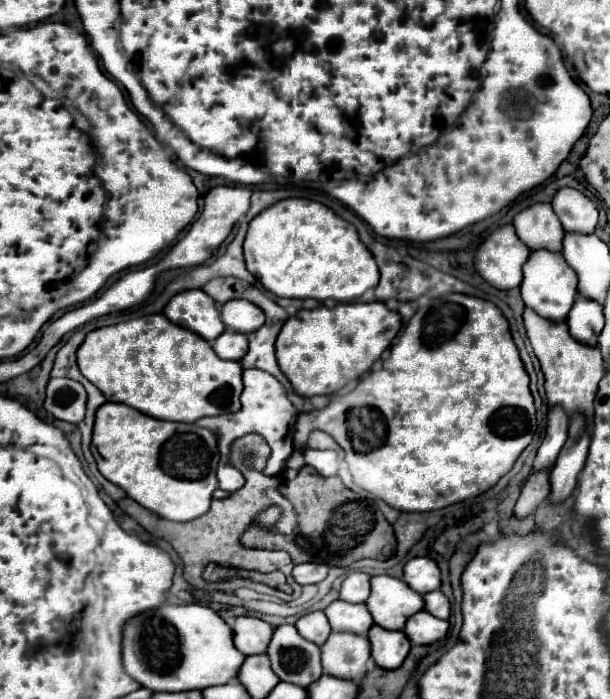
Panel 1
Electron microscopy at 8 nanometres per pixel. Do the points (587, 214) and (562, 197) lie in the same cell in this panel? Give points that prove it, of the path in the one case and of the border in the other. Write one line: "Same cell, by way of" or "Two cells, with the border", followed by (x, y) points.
Same cell, by way of (575, 206)

